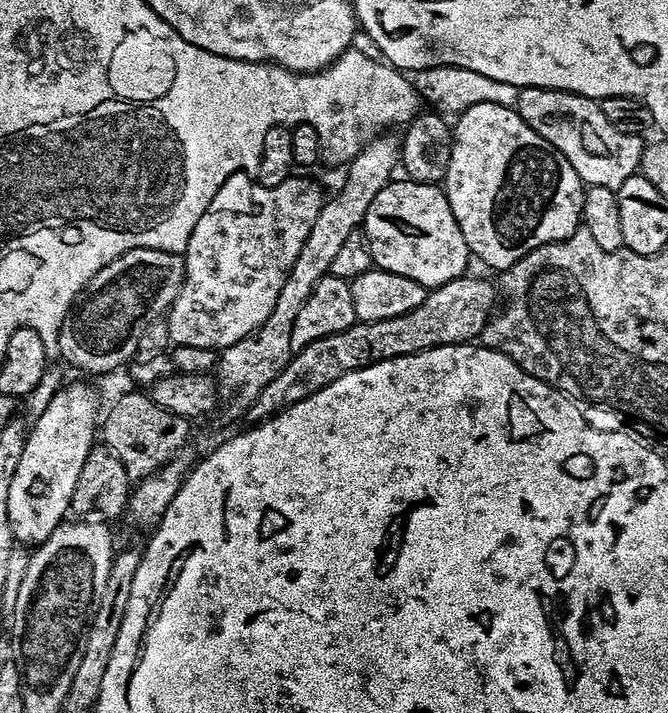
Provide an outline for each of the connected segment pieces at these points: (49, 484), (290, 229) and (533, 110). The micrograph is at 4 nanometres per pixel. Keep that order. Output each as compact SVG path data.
M35 417L10 484L7 516L17 543L40 545L65 519L86 458L84 446L68 446L68 436L60 436L60 428L54 428L54 420Z
M203 212L198 218L198 223L194 226L194 231L190 234L190 241L187 243L187 250L182 254L184 257L184 282L175 296L174 304L178 310L236 310L236 316L265 316L268 318L278 294L281 293L282 286L285 285L286 278L297 261L298 254L301 253L302 246L305 245L308 236L300 236L300 212Z
M526 87L520 89L520 99L516 109L524 122L538 132L542 138L546 138L552 146L557 149L568 148L566 158L570 156L572 158L590 158L596 152L600 154L600 152L606 152L606 148L614 148L612 129L616 125L606 118L606 114L597 100L586 98L584 95L576 95L573 92L558 91L556 88Z

